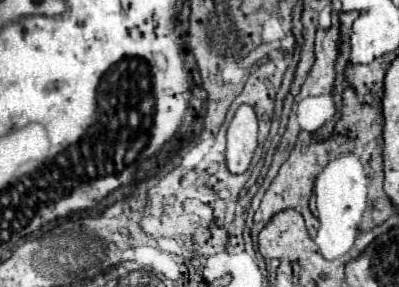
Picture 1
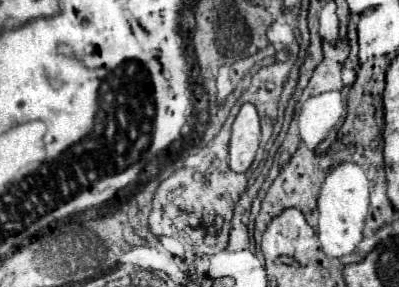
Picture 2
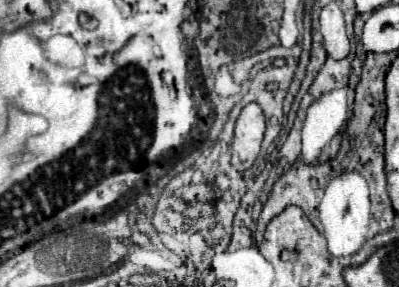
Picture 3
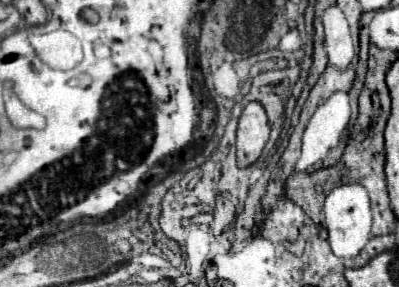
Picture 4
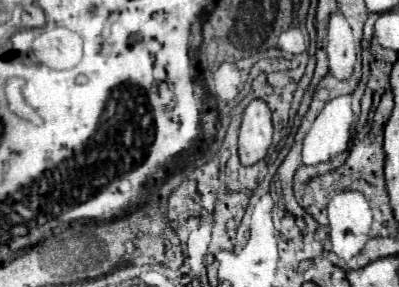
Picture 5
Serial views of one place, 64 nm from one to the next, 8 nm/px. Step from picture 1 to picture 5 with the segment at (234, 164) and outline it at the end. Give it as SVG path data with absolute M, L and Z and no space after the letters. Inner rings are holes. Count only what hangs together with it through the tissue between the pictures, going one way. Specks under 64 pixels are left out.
M252 100L242 116L240 138L238 138L238 156L242 166L256 164L266 156L266 150L272 140L272 120L266 102Z

